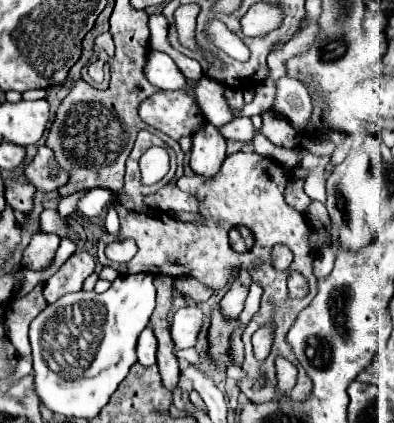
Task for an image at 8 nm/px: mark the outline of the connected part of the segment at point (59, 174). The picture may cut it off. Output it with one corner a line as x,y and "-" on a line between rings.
46,145
38,149
34,161
26,167
26,179
40,191
52,191
58,189
68,181
68,171
58,167
54,159
54,151
50,151

